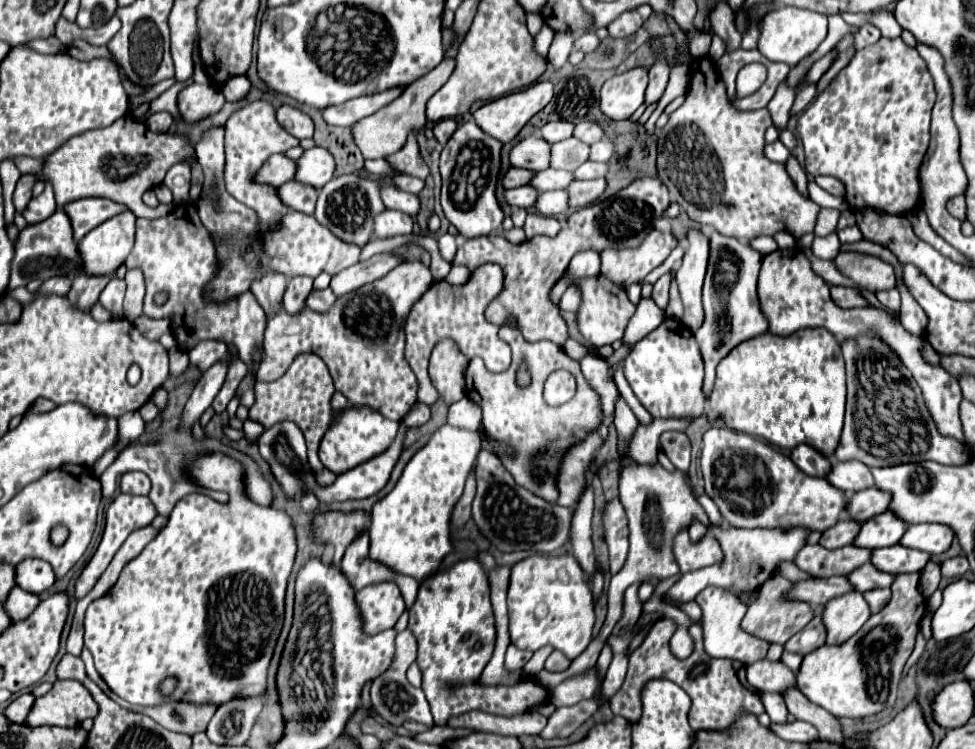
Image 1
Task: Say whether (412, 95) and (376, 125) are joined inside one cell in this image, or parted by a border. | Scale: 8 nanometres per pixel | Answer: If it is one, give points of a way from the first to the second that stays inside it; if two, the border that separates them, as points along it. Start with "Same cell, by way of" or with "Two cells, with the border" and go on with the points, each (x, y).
Same cell, by way of (395, 111)

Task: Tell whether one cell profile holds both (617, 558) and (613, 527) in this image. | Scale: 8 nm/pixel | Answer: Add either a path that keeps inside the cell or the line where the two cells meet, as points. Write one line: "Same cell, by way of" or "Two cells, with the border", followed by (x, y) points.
Same cell, by way of (621, 555), (619, 548)

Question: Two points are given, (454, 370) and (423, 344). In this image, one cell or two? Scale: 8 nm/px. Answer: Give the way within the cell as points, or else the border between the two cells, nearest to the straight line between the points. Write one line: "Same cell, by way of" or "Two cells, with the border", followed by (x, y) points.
Two cells, with the border (429, 375), (429, 360), (432, 351), (434, 350), (434, 347), (442, 339), (446, 338)

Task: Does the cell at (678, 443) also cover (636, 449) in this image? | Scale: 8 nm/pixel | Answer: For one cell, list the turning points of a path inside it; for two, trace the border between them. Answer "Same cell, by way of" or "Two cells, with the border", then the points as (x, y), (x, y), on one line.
Two cells, with the border (661, 446), (659, 442), (662, 433), (665, 433), (669, 430), (678, 430), (684, 432)

